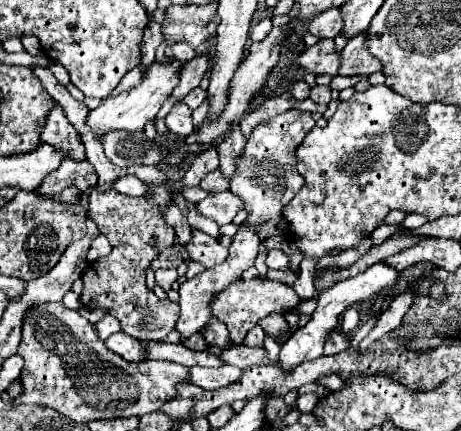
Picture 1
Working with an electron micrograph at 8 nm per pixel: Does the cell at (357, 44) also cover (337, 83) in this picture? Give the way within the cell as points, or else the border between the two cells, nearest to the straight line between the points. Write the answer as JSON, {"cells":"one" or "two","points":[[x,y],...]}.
{"cells":"two","points":[[339,74],[343,76],[359,75],[366,77]]}

